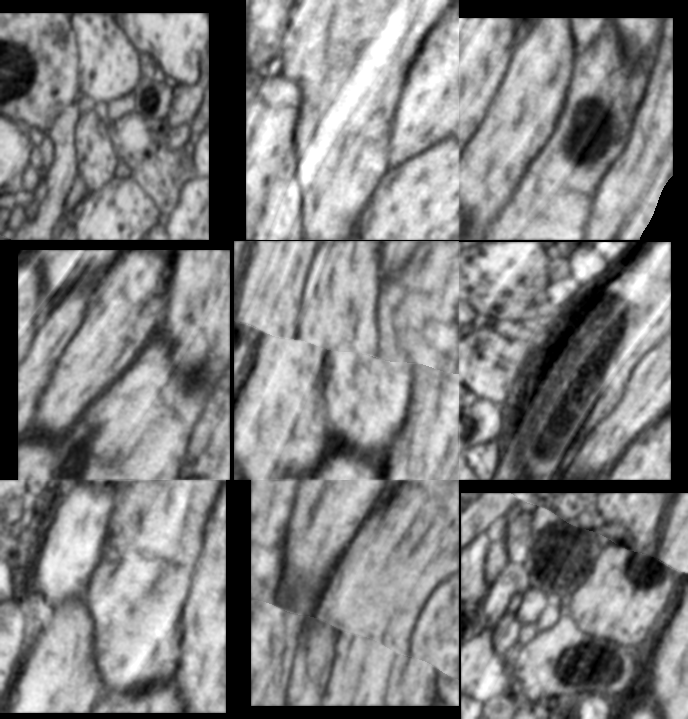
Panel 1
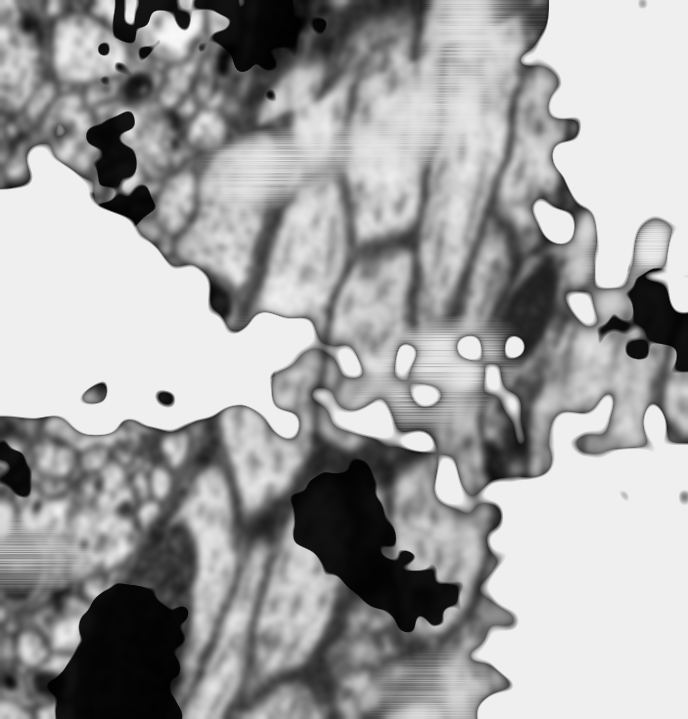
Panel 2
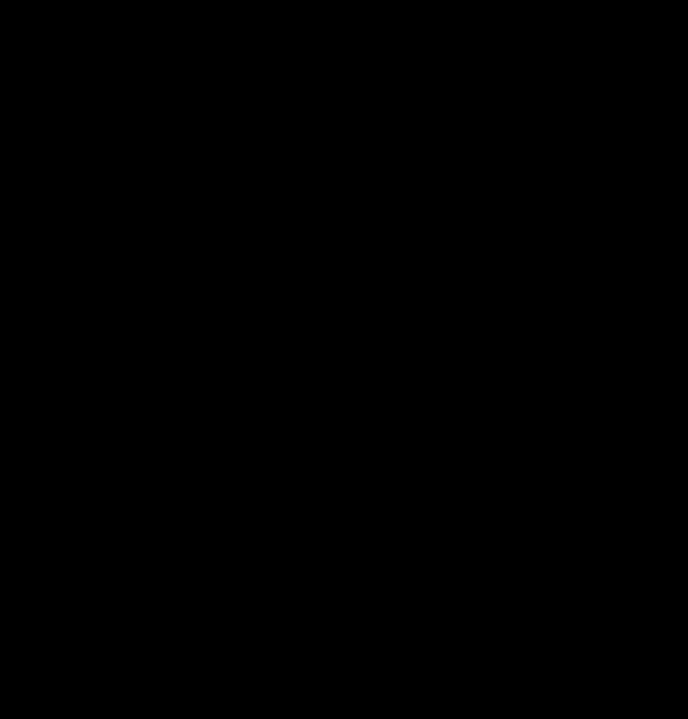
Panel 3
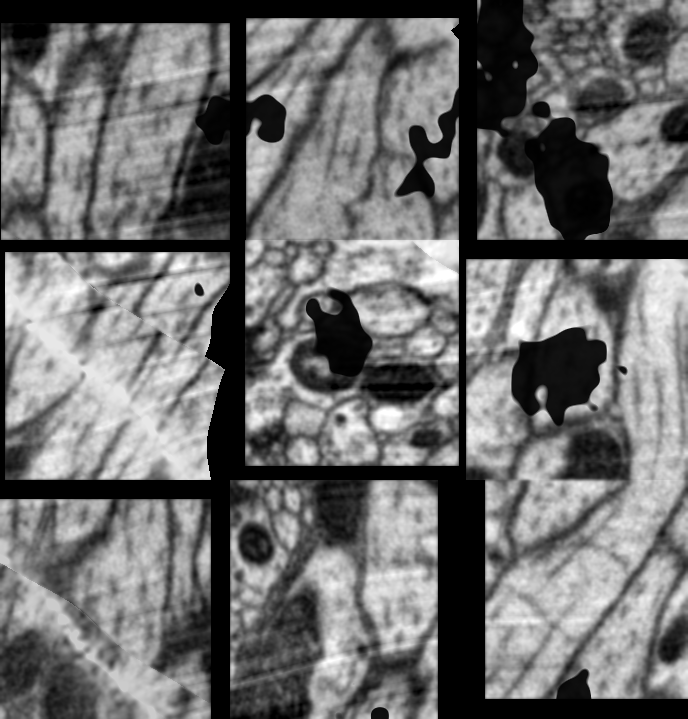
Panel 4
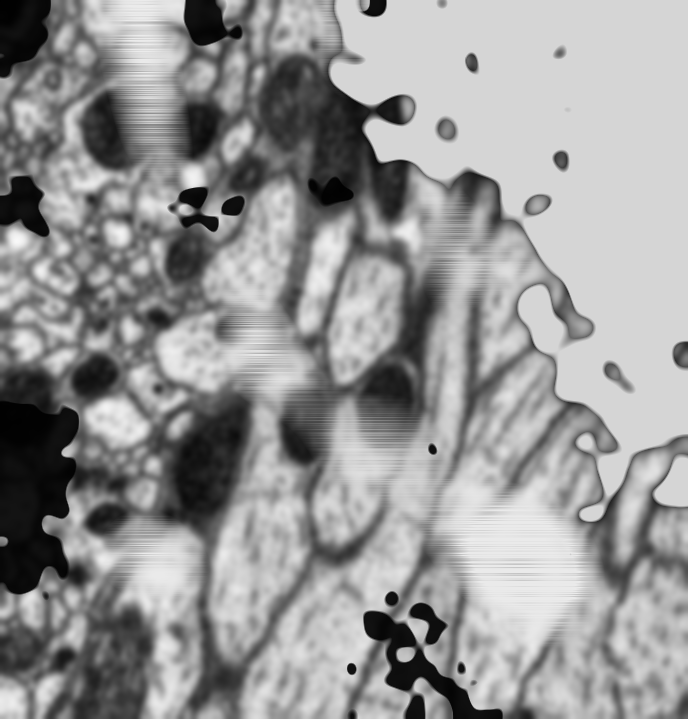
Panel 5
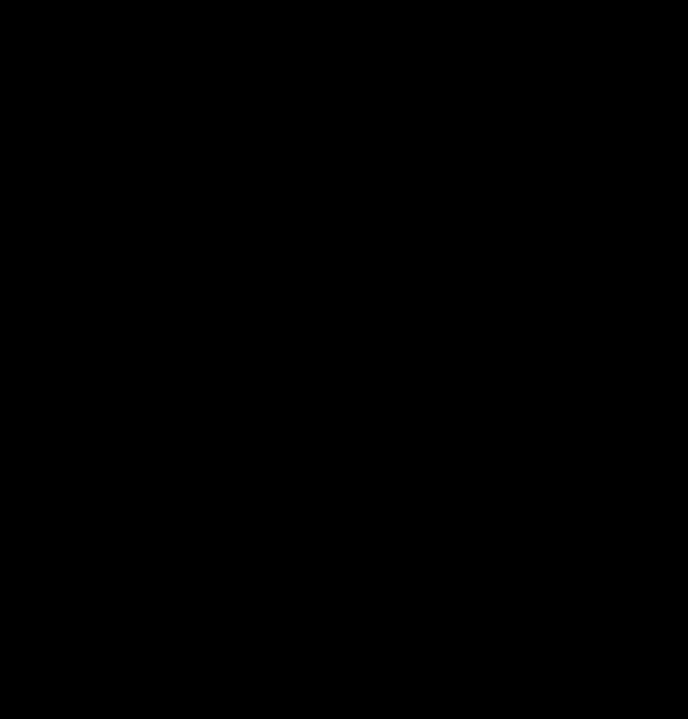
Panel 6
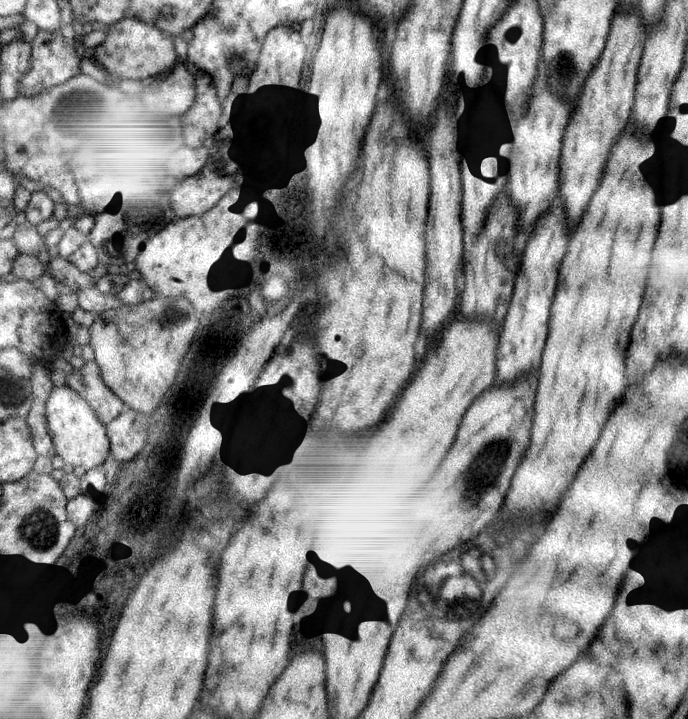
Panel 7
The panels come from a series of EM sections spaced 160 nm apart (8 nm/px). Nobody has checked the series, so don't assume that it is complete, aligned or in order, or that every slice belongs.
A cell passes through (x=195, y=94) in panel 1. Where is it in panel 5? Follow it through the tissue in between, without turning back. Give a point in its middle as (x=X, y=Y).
(x=229, y=93)

